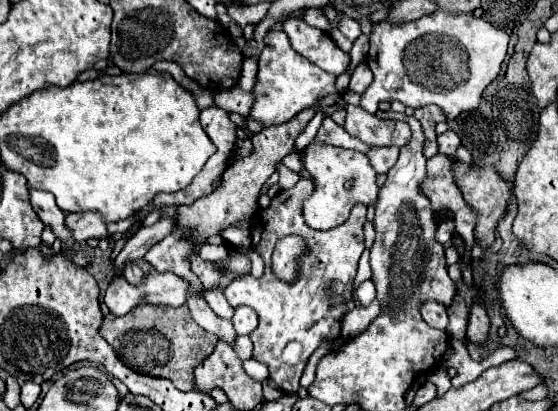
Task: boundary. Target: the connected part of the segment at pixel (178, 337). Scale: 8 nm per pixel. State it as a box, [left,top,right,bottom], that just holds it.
[100,305,218,391]

